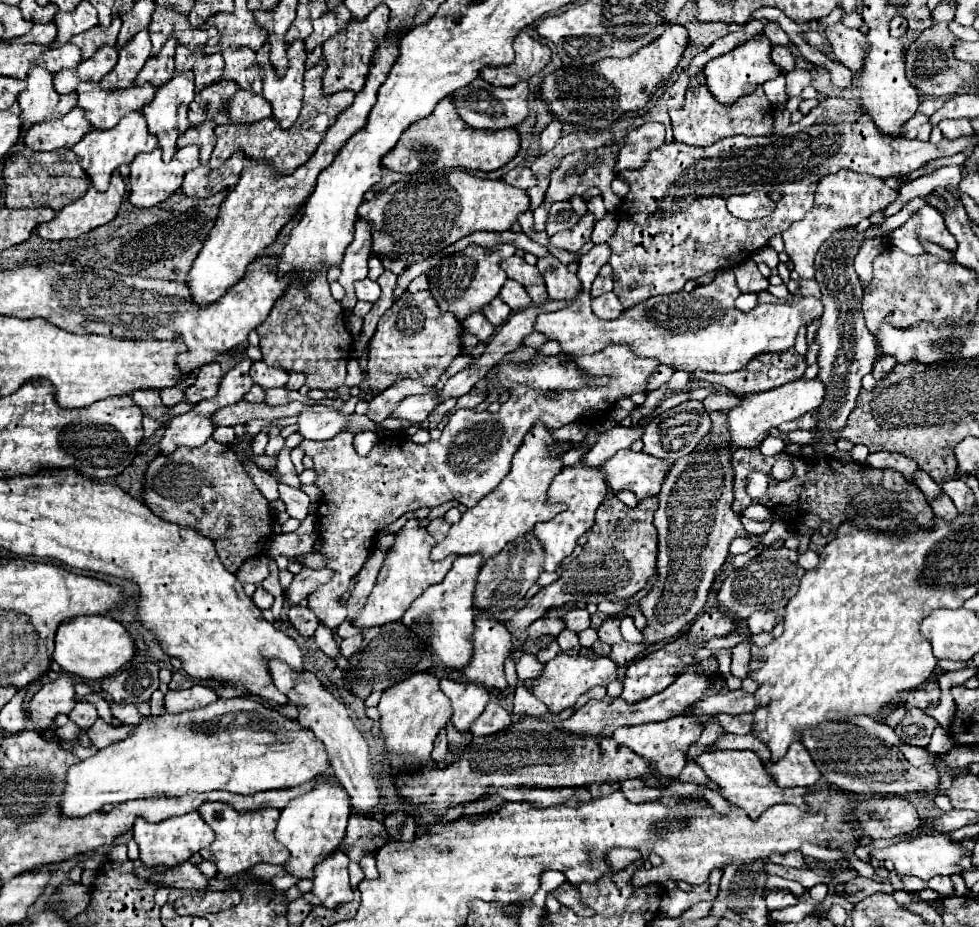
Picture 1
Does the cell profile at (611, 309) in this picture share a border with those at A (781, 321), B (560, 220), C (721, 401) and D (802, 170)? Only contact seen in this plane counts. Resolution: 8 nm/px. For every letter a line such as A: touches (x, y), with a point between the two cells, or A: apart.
A: touches (601, 317)
B: apart
C: apart
D: touches (618, 298)

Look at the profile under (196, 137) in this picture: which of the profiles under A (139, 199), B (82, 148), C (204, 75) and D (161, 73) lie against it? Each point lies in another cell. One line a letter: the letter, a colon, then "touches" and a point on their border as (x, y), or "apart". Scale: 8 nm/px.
A: touches (198, 149)
B: apart
C: apart
D: apart

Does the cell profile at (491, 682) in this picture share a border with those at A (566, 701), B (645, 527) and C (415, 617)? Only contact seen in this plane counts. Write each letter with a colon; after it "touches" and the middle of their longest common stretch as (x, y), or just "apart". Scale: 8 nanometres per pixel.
A: apart
B: touches (506, 628)
C: touches (472, 641)

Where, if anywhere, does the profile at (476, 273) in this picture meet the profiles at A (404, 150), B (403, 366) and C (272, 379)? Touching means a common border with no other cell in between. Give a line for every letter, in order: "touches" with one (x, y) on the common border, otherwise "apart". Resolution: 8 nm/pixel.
A: apart
B: touches (440, 308)
C: apart

